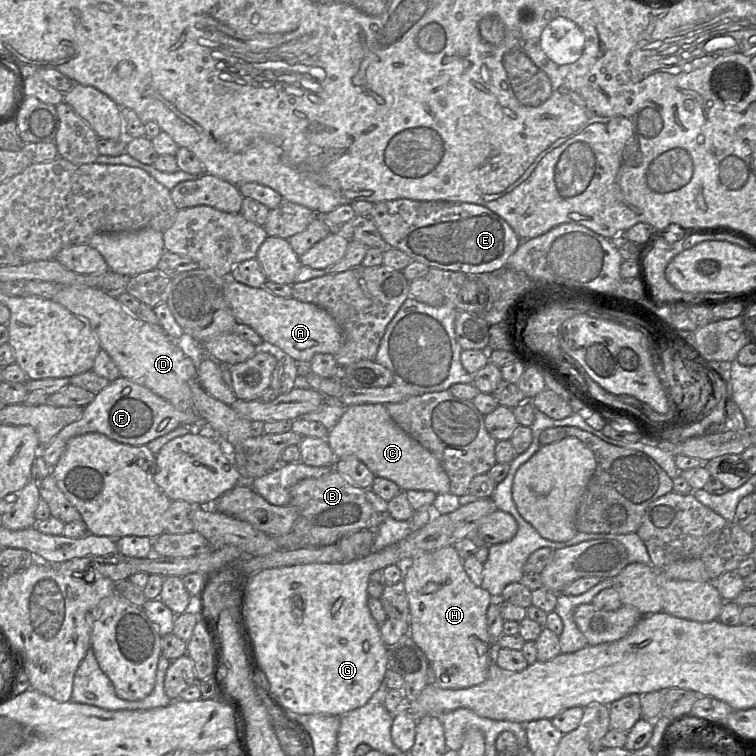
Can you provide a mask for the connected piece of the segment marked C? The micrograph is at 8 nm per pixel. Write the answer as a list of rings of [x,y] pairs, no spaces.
[[[385,404],[347,407],[337,424],[329,430],[326,440],[335,455],[335,461],[346,456],[355,456],[376,477],[393,481],[401,491],[426,490],[436,495],[450,492],[450,480],[441,463],[395,423]]]

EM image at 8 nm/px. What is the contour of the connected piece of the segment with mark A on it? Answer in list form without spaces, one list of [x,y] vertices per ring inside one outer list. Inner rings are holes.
[[[230,276],[225,280],[224,296],[237,323],[250,326],[264,342],[277,346],[298,364],[309,366],[315,354],[334,355],[340,349],[342,336],[337,323],[326,310],[313,303],[280,297],[264,287],[253,288]]]

